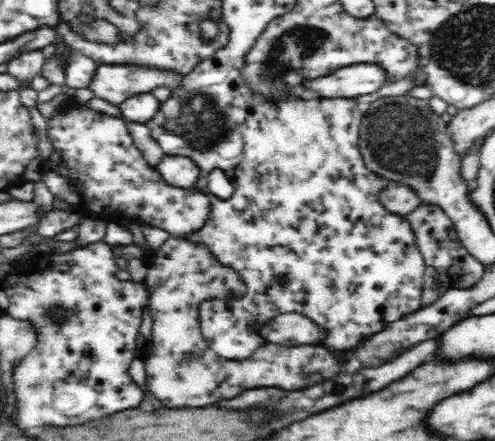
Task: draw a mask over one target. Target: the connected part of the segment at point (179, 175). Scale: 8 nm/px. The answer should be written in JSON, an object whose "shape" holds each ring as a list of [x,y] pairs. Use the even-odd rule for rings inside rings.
{"shape":[[[163,156],[155,168],[163,177],[163,180],[174,187],[194,188],[199,180],[199,167],[189,157]]]}

